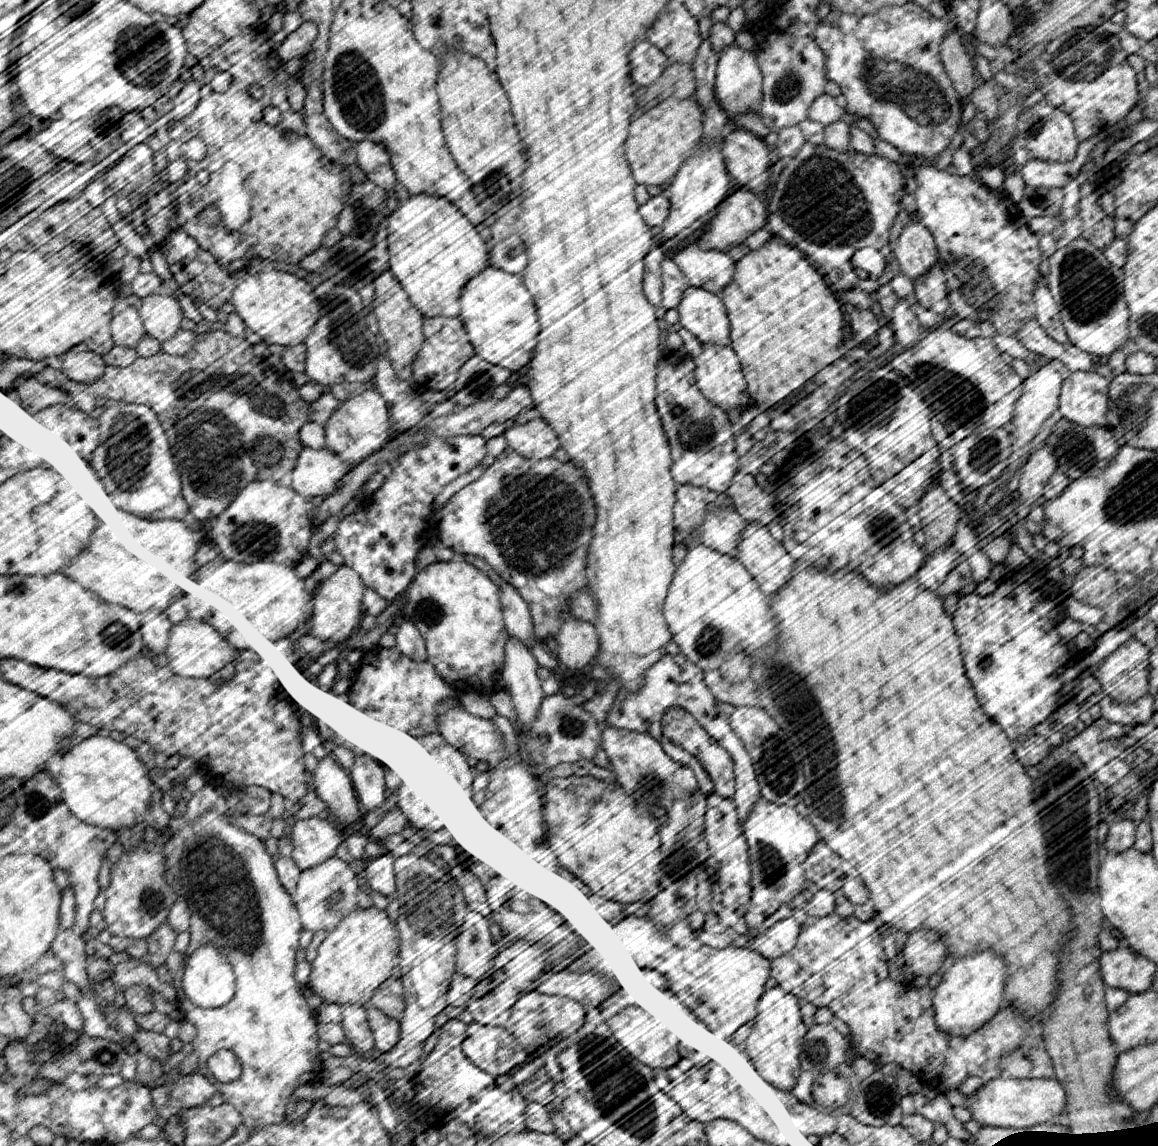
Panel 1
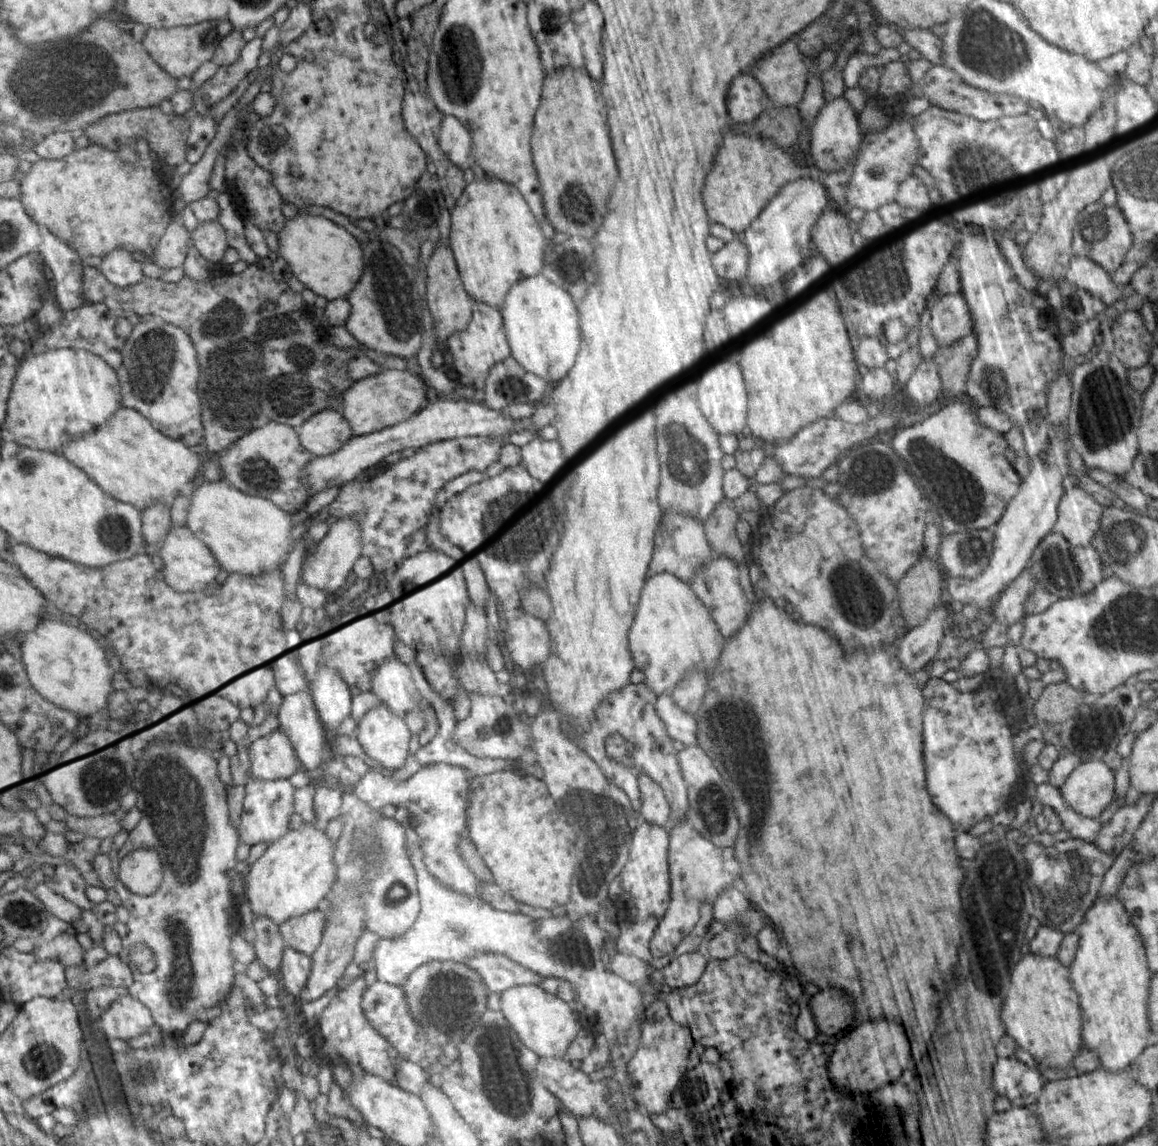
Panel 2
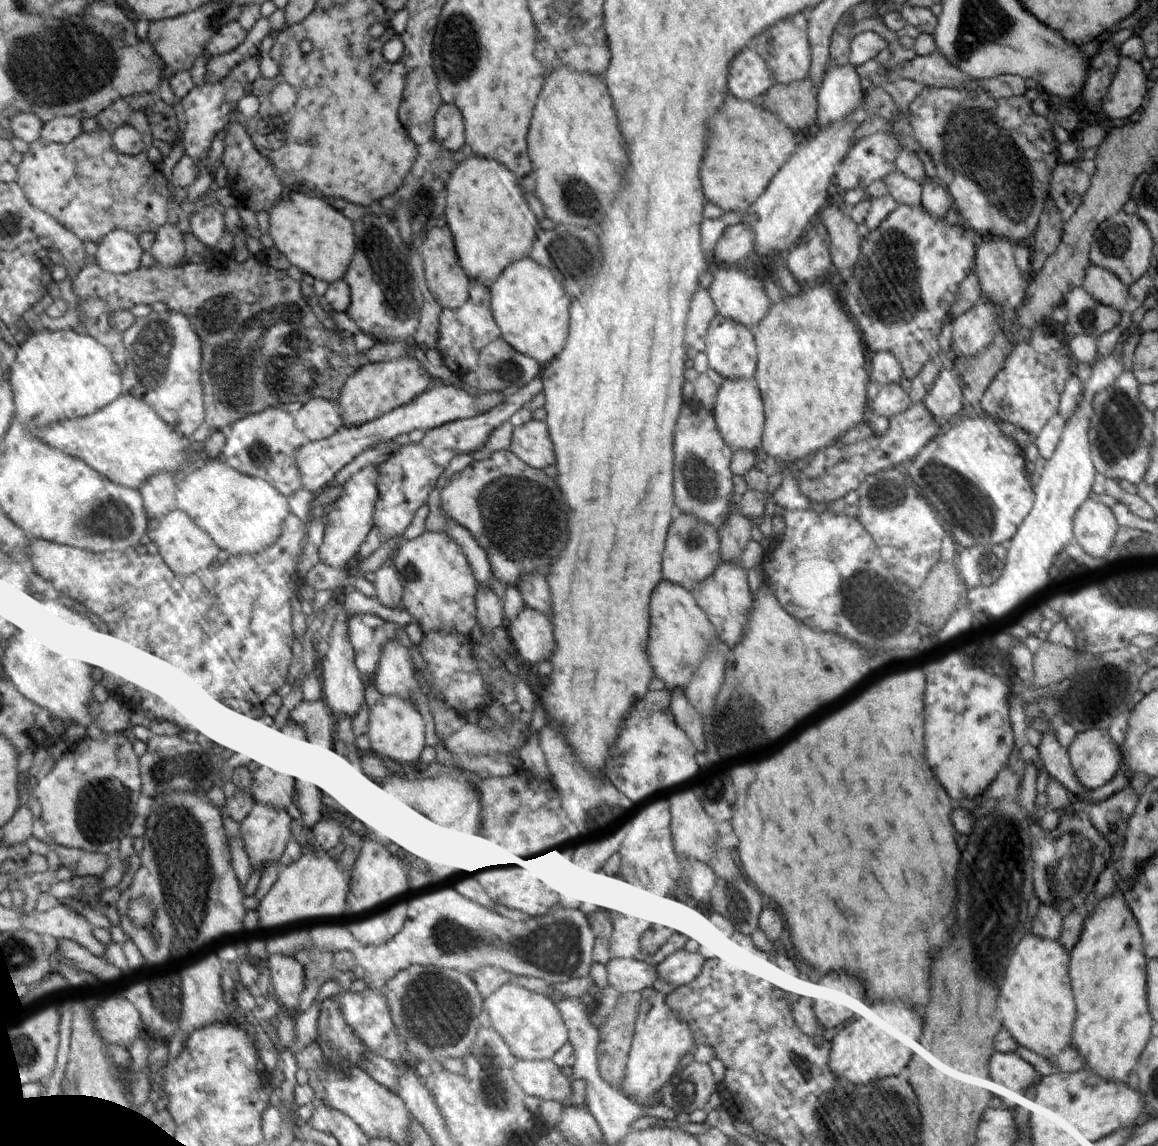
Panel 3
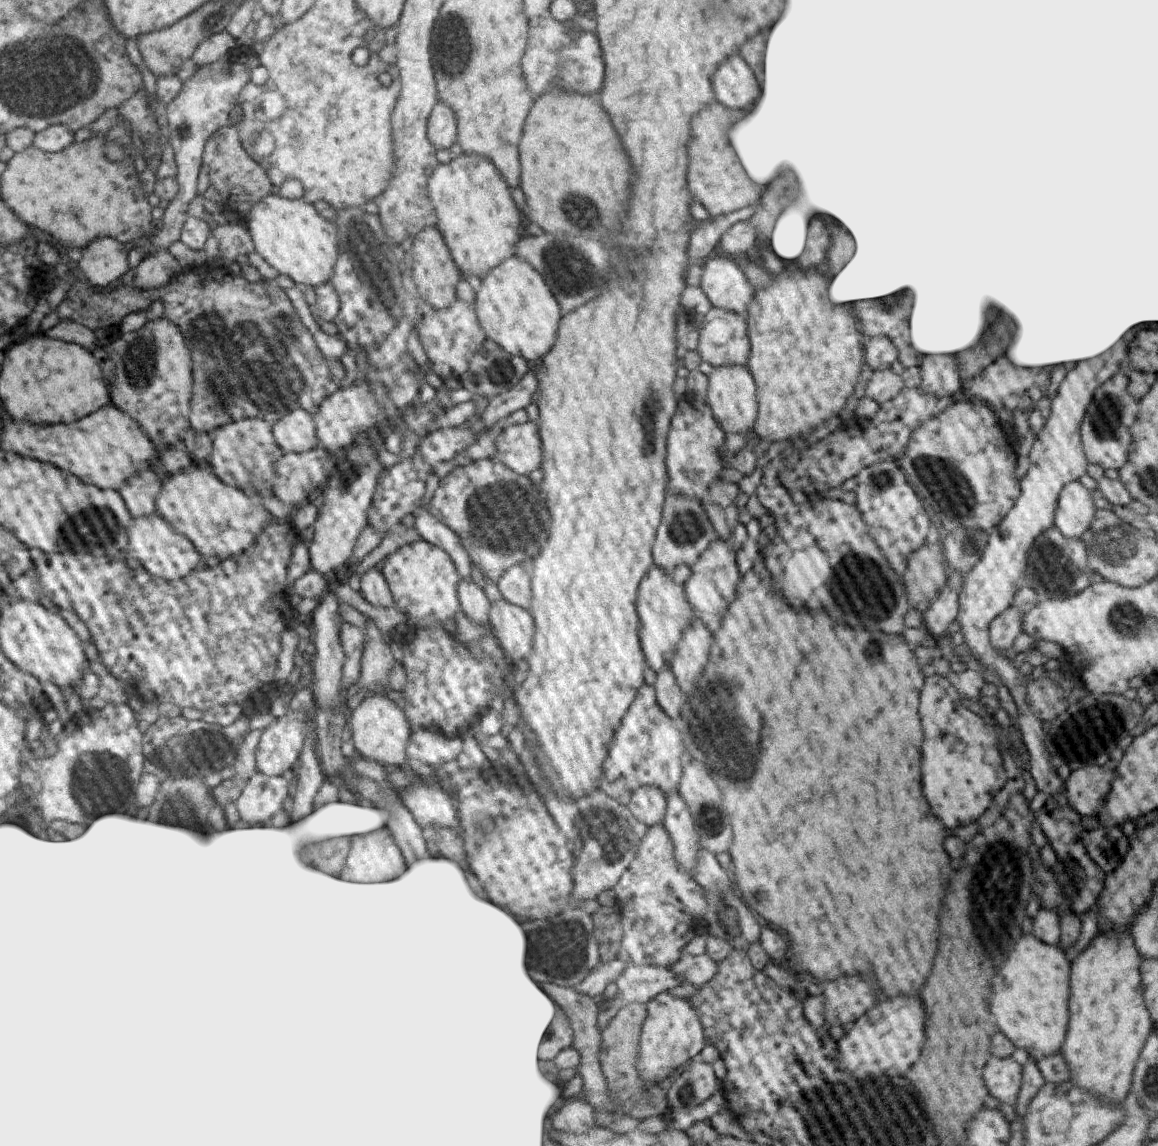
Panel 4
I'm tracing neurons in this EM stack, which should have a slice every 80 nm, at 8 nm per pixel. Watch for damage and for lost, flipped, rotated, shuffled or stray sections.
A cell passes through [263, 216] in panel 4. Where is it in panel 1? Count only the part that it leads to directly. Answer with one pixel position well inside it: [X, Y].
[282, 308]

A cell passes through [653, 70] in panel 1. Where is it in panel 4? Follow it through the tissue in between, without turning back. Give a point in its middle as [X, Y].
[737, 85]

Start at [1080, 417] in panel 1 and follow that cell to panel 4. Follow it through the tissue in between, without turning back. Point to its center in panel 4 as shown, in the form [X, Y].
[1076, 508]

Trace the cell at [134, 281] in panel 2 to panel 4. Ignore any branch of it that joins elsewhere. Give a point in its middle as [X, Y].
[104, 262]

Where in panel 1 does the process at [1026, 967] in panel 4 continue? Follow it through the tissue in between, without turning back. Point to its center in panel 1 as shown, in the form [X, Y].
[1134, 893]

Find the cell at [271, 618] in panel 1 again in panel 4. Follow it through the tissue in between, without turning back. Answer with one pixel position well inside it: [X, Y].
[222, 522]

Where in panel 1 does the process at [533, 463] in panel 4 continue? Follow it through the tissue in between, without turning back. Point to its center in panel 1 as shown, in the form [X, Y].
[536, 438]

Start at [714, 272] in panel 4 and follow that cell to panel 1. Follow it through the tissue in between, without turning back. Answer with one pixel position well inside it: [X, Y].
[712, 271]

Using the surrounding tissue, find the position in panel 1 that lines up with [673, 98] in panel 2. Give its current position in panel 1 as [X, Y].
[571, 74]

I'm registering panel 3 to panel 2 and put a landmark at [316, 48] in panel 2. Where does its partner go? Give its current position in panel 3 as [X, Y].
[318, 38]

